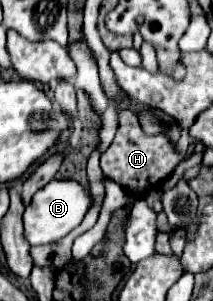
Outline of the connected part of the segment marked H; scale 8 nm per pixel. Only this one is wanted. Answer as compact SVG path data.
M119 110L117 114L119 114L119 126L117 126L111 146L101 154L101 170L103 170L103 174L113 178L123 188L137 190L137 192L149 190L157 182L165 180L183 156L179 156L175 152L175 146L169 144L169 140L165 136L145 134L137 120L137 114L133 114L129 110Z

